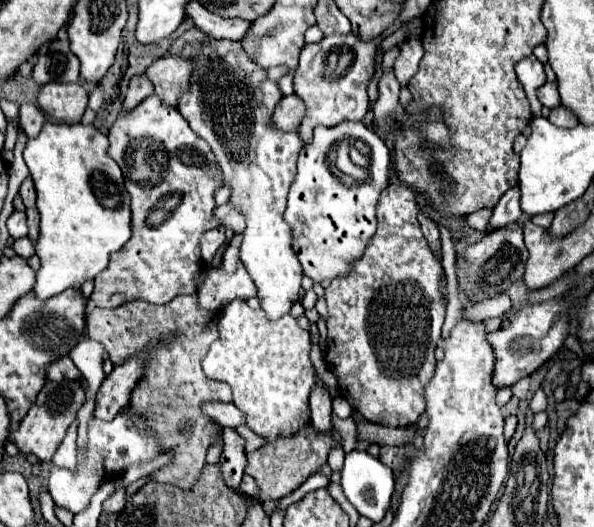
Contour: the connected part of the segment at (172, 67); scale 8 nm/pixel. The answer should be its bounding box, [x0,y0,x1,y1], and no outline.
[146,53,194,107]

